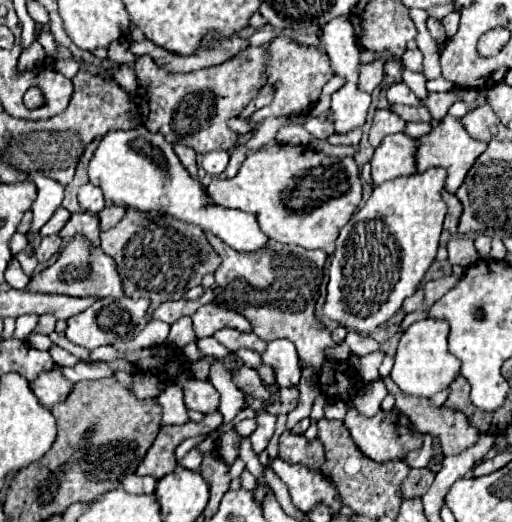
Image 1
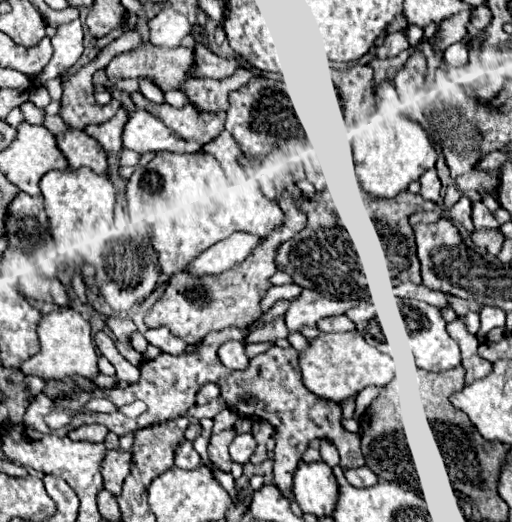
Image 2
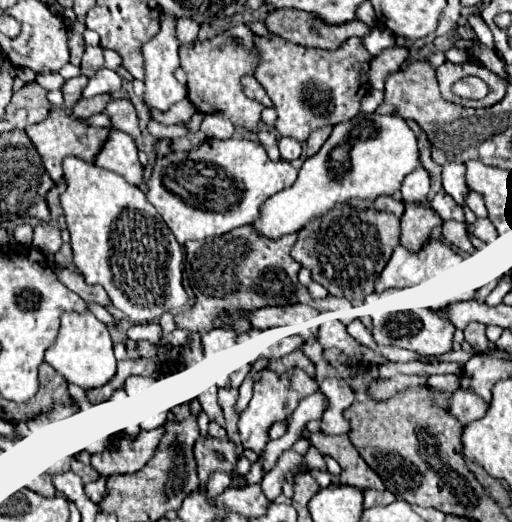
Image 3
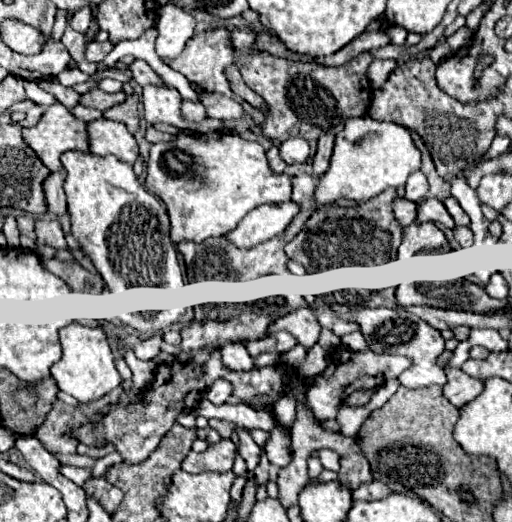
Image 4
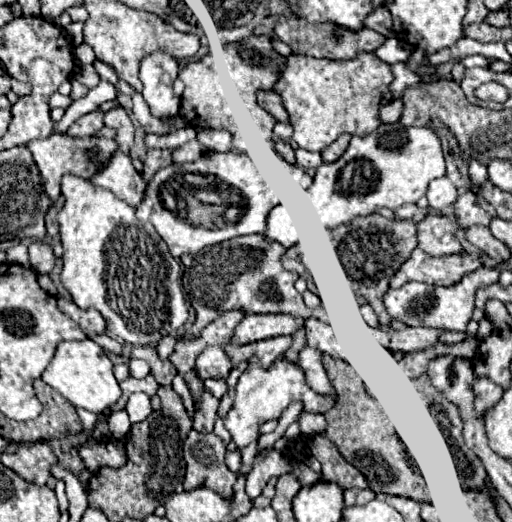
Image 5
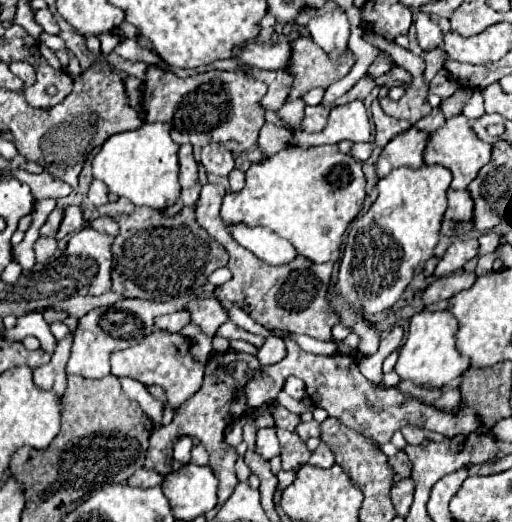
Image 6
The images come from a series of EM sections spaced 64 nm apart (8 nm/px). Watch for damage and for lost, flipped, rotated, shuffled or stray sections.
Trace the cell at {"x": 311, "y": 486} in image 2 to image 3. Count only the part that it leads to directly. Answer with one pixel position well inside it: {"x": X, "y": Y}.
{"x": 337, "y": 511}

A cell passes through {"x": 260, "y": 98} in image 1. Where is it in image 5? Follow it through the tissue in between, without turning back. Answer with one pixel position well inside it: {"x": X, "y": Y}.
{"x": 273, "y": 103}

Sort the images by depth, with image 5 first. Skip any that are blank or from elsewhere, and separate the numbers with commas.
5, 3, 1, 4, 6, 2

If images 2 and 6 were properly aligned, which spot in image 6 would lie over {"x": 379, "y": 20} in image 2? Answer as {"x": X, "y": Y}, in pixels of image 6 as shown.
{"x": 143, "y": 25}

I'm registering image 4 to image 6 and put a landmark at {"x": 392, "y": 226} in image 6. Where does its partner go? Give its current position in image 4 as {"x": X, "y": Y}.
{"x": 117, "y": 208}

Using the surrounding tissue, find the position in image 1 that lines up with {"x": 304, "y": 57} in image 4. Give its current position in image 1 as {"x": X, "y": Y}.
{"x": 206, "y": 65}

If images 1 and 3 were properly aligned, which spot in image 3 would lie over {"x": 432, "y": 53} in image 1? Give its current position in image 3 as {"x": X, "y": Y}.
{"x": 73, "y": 41}

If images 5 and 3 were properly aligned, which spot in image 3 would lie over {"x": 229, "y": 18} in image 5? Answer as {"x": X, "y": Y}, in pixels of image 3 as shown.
{"x": 221, "y": 9}

